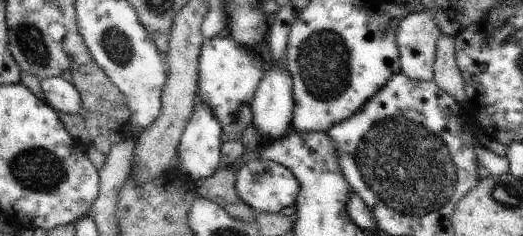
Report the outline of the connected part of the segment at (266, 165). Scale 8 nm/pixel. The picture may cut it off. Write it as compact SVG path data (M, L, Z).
M263 158L251 159L236 172L236 189L243 202L251 206L257 214L279 213L283 208L295 204L301 190L301 183L291 169L281 163Z

